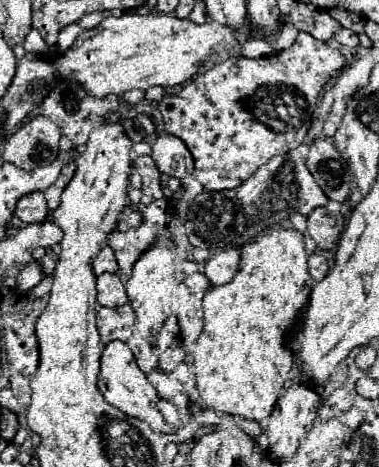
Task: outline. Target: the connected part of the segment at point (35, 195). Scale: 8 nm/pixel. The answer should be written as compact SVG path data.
M34 190L32 194L22 194L16 202L16 218L24 224L42 222L46 218L46 198L42 192Z

